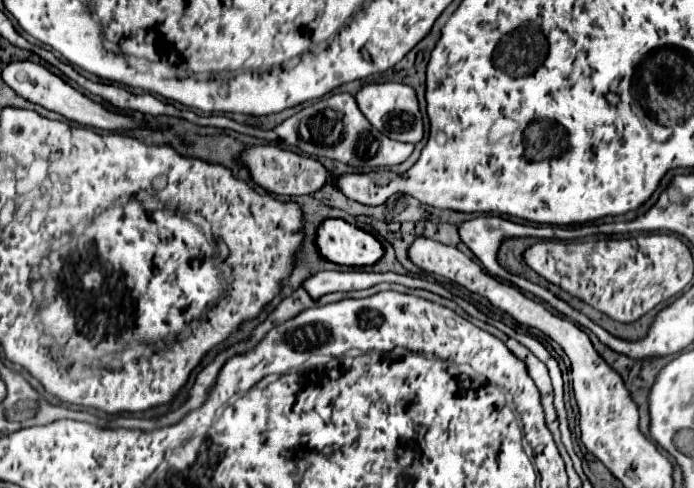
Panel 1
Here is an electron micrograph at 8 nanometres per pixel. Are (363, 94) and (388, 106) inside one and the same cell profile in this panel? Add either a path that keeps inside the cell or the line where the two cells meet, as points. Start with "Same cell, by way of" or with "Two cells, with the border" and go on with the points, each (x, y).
Same cell, by way of (376, 101)

